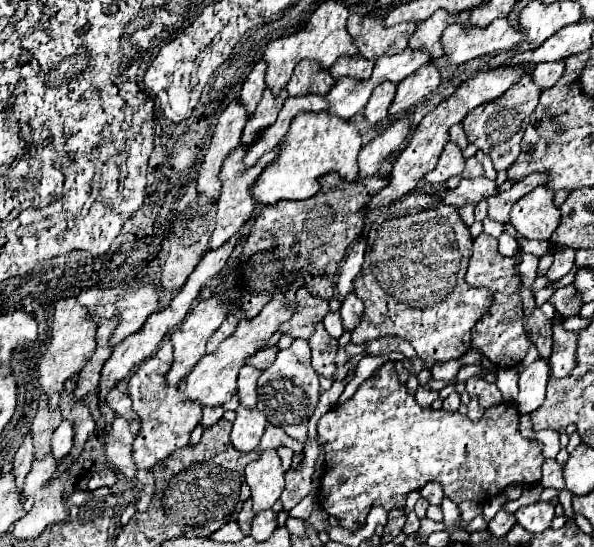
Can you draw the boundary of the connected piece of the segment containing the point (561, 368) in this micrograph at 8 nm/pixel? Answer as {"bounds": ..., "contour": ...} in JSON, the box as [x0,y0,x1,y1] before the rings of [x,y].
{"bounds":[551,315,577,377],"contour":[[[563,315],[553,317],[553,355],[551,355],[551,377],[563,377],[577,365],[577,331],[563,329]]]}

